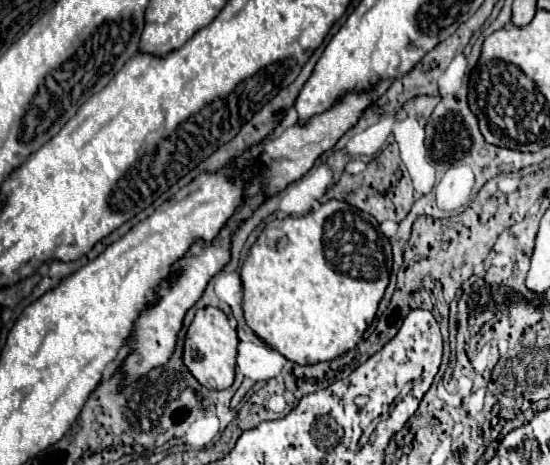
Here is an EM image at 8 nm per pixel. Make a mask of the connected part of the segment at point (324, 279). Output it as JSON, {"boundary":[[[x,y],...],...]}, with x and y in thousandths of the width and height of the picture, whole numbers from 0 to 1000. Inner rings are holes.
{"boundary":[[[600,428],[549,467],[491,475],[469,505],[436,587],[444,609],[447,699],[495,751],[542,785],[600,776],[644,751],[680,690],[713,583],[713,535],[687,475],[625,432]]]}

